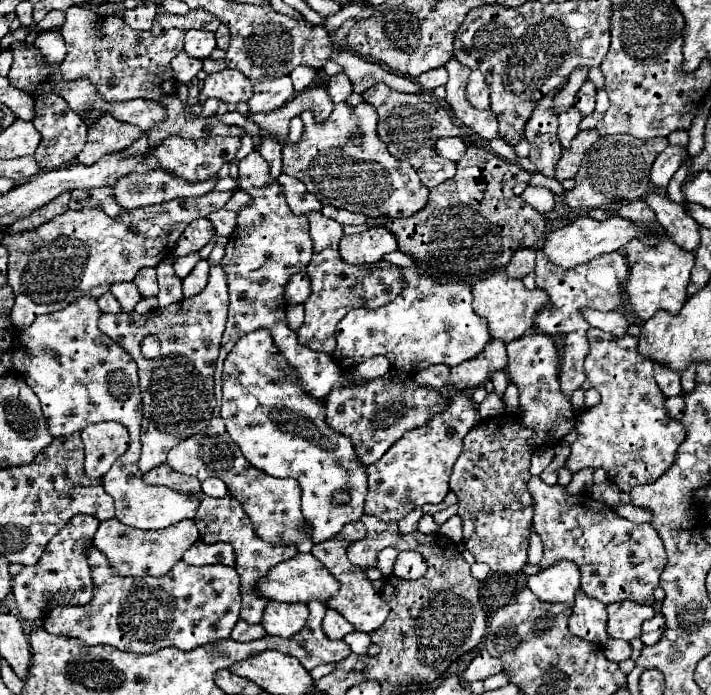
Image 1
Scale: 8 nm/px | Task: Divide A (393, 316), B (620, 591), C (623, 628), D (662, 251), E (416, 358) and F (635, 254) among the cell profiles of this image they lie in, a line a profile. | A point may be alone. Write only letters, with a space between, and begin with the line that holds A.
A E
B
C
D F

